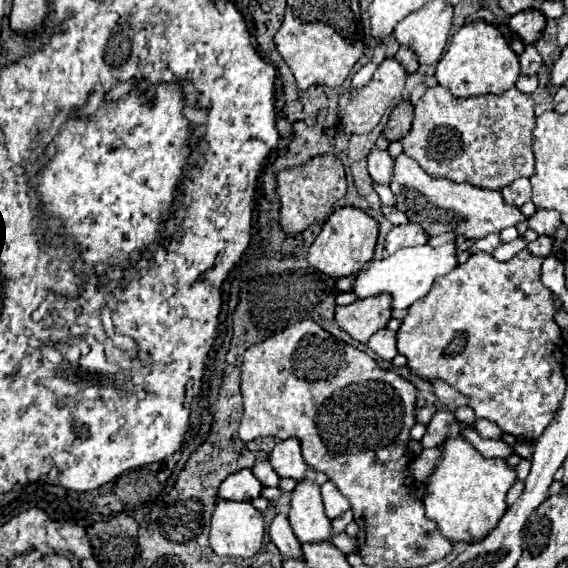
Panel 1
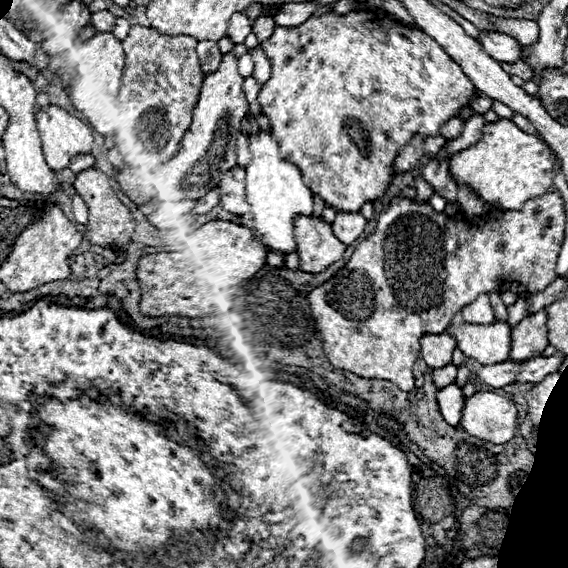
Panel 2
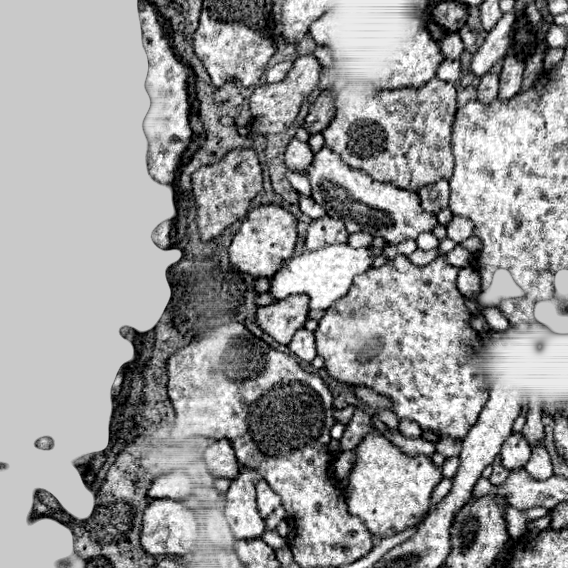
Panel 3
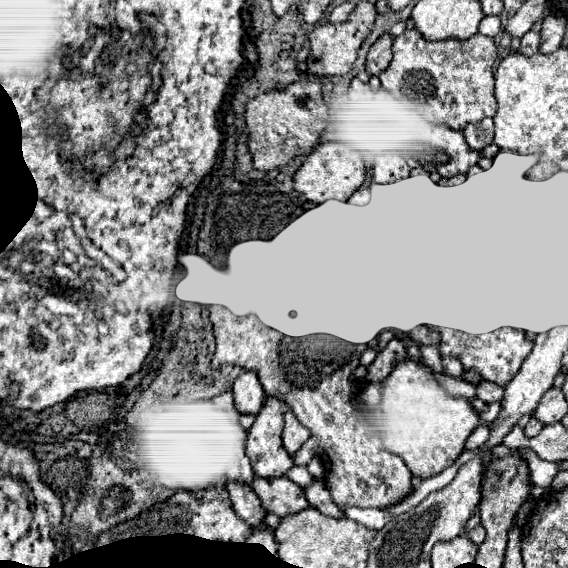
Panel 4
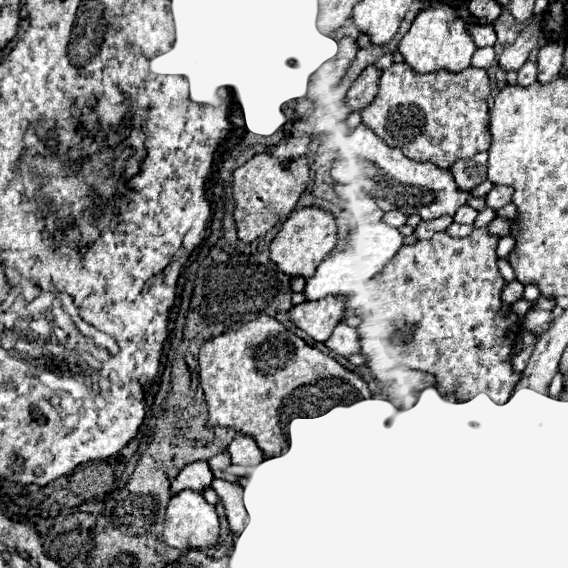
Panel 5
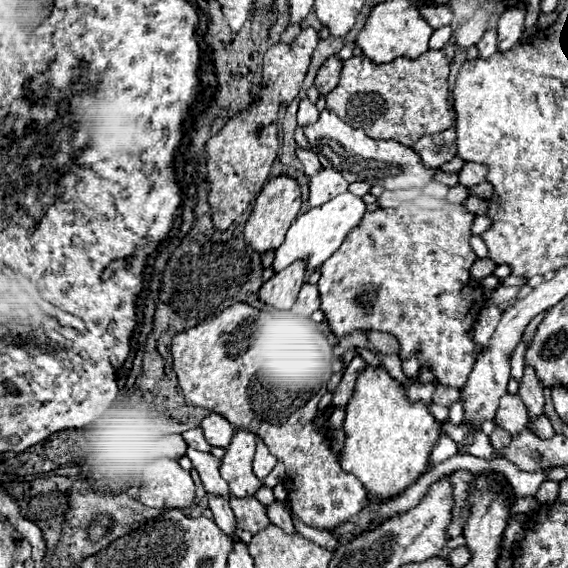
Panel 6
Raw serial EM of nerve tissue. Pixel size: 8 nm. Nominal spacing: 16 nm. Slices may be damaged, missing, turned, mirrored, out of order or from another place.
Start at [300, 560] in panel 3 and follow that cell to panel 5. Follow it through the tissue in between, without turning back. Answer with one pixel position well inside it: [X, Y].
[265, 383]

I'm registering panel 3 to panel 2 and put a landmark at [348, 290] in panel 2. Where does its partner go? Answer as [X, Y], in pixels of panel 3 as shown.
[248, 353]

